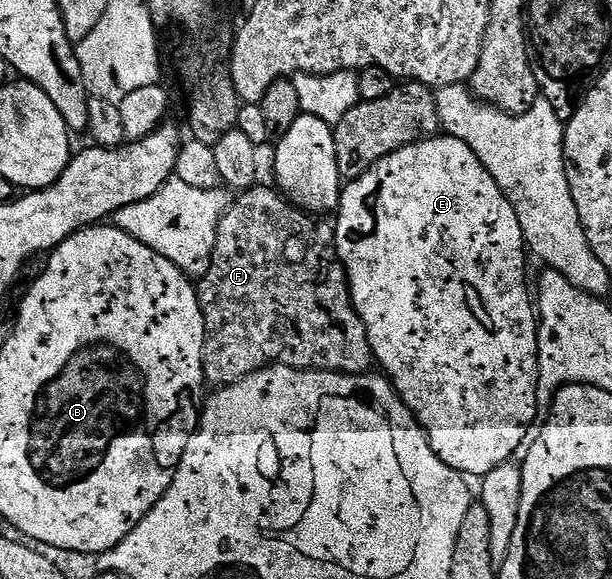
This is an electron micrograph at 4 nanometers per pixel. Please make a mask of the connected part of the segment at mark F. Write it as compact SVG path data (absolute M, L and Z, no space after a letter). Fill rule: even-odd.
M256 186L240 192L232 199L227 212L217 226L217 238L209 262L209 270L198 281L199 305L205 318L205 342L203 343L203 378L208 385L222 386L236 384L241 378L253 374L259 368L273 364L284 364L290 368L313 368L317 372L348 372L350 376L361 376L370 373L373 368L373 357L369 338L357 310L353 306L351 288L347 285L347 272L339 260L335 249L335 229L326 219L316 218L288 202L274 187Z

